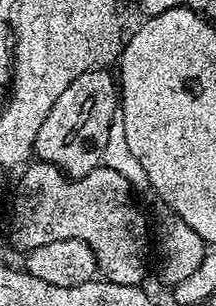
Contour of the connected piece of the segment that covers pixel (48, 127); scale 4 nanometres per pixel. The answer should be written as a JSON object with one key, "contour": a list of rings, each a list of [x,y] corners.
{"contour":[[[112,70],[88,71],[80,75],[65,90],[43,125],[41,135],[37,138],[36,158],[42,163],[54,163],[70,177],[90,175],[106,162],[105,154],[109,151],[113,122],[119,119],[122,98]]]}

